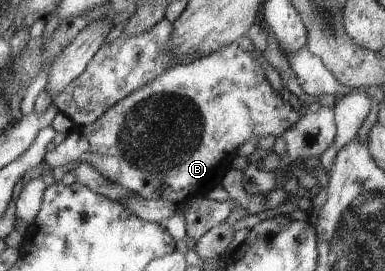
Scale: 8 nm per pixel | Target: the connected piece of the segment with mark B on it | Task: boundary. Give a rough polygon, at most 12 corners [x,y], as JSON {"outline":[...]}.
{"outline":[[235,42],[49,148],[148,200],[205,198],[299,119]]}

